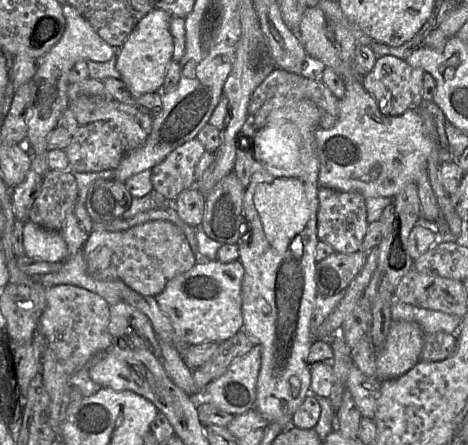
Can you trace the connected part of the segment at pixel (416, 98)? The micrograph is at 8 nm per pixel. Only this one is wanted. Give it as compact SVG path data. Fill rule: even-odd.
M380 56L377 58L373 69L361 77L364 89L376 101L380 112L384 115L398 116L405 111L418 110L422 100L423 75L422 68L415 68L395 56Z

